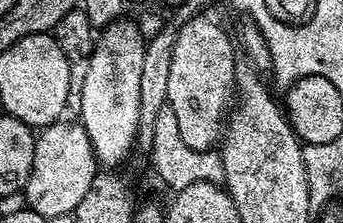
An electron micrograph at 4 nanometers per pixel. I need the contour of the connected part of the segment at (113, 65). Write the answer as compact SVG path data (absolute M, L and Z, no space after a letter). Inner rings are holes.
M120 17L115 22L102 28L98 36L95 51L90 59L86 60L83 71L83 84L78 84L79 115L78 122L83 124L85 133L89 133L89 141L95 150L95 158L104 168L118 168L118 163L123 163L130 153L131 147L136 146L139 133L139 114L141 113L141 61L145 35L139 32L135 23L130 23L126 17Z

